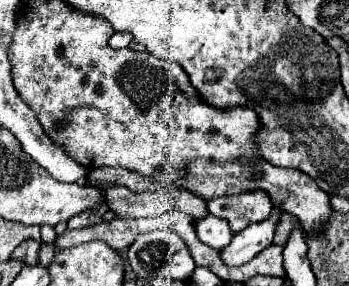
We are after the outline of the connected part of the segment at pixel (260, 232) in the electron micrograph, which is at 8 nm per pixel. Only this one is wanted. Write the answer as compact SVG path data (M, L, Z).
M275 207L267 221L249 225L241 233L233 235L231 243L219 251L221 259L227 261L227 265L231 265L231 267L251 261L259 251L263 251L267 245L273 243L275 225L279 223L279 215L281 215L281 209Z

